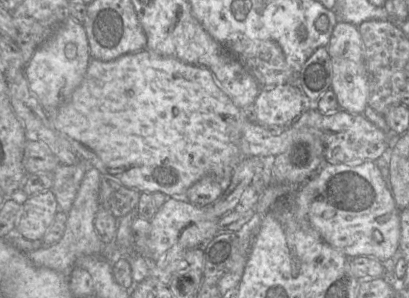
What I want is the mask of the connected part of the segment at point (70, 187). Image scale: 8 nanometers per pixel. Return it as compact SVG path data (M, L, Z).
M86 159L74 165L60 164L54 171L52 191L58 203L58 212L68 213L86 171L91 167Z

